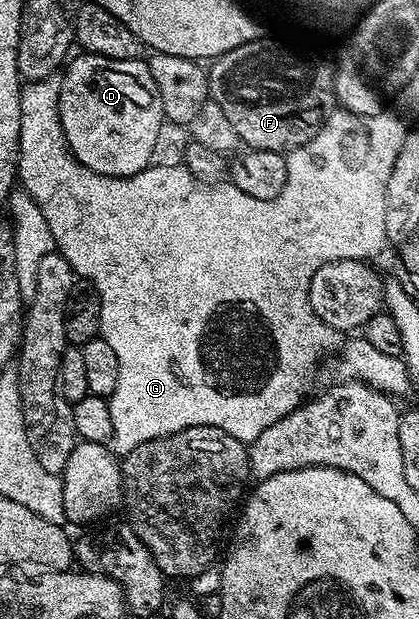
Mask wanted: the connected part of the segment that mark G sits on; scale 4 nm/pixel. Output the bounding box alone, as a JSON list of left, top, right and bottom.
[17,73,401,444]

